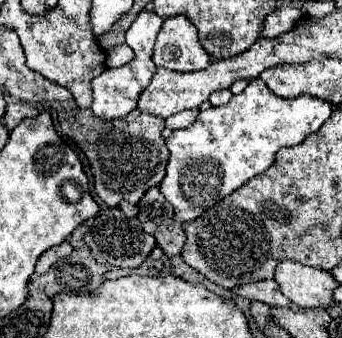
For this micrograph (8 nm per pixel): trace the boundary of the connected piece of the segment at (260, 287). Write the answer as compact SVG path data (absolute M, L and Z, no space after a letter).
M263 280L263 282L251 282L247 286L237 286L235 290L231 290L235 296L247 298L247 300L259 300L265 302L269 306L289 306L289 308L297 308L293 302L287 302L287 298L281 294L279 286L275 280Z

